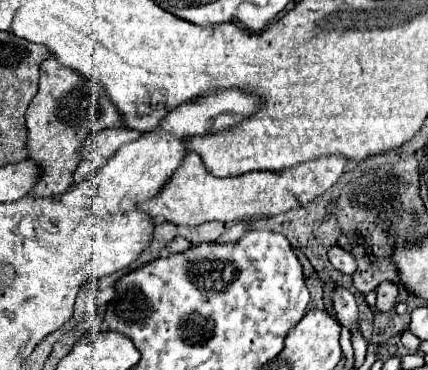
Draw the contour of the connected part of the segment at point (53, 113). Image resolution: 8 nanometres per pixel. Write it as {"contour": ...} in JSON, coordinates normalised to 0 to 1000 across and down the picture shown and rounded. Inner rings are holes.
{"contour":[[[126,154],[98,165],[89,251],[61,300],[65,430],[89,446],[93,489],[65,522],[75,532],[136,532],[168,505],[168,473],[182,446],[182,408],[192,381],[220,354],[280,343],[280,311],[257,284],[248,257],[224,257],[224,224],[201,219],[173,192],[136,176]]]}

